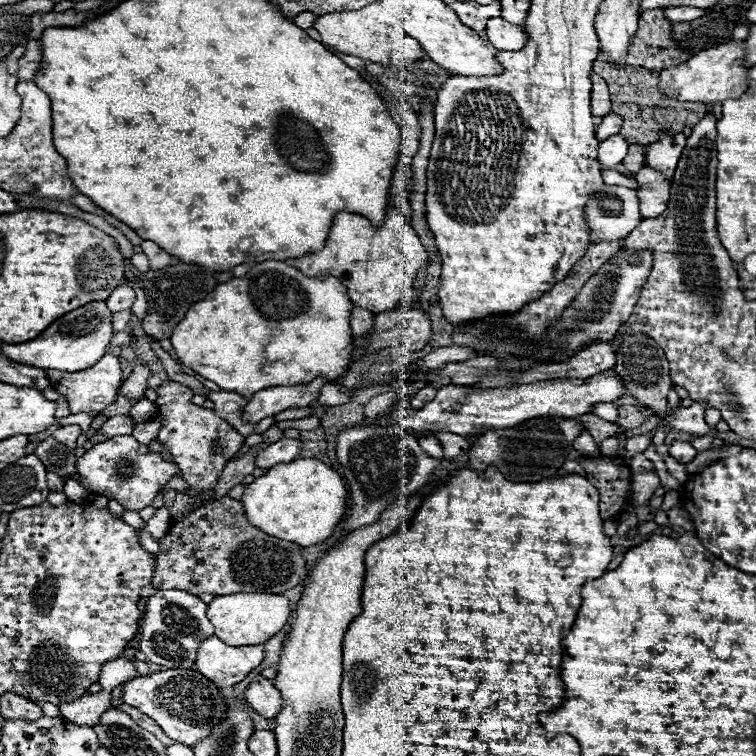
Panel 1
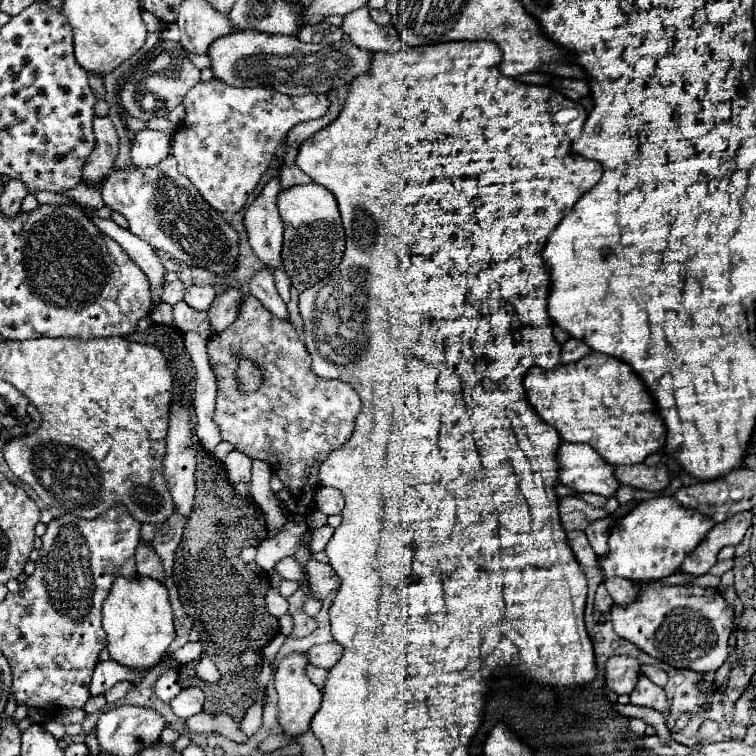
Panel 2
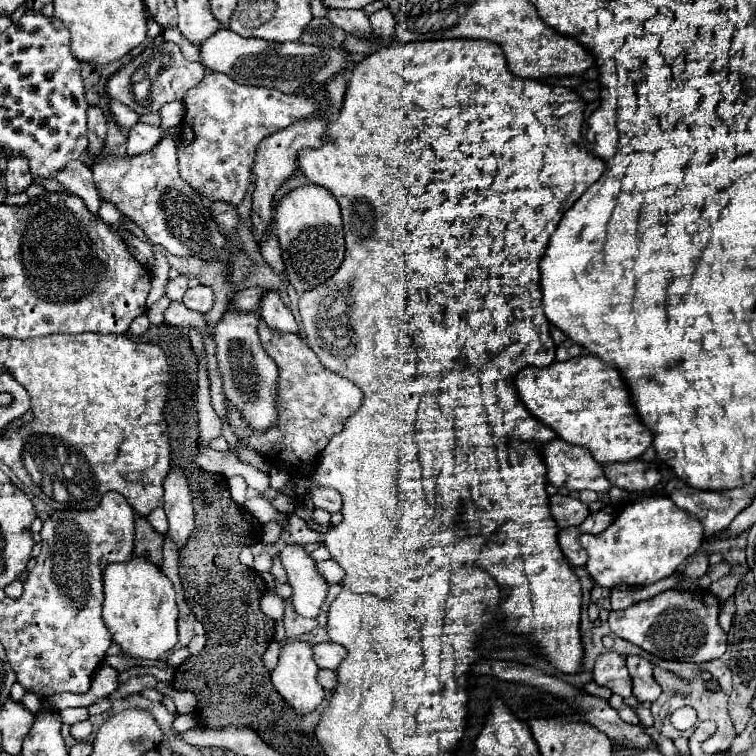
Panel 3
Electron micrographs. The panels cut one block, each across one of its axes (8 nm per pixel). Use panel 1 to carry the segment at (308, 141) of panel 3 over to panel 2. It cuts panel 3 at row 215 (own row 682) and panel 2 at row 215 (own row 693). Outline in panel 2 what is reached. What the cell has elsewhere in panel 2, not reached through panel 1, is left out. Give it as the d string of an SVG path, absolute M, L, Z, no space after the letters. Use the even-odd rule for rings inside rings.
M274 176L266 182L262 192L250 204L244 216L244 226L248 232L248 242L254 254L268 266L282 266L280 246L282 246L282 220L276 208L276 196L280 192L280 178Z

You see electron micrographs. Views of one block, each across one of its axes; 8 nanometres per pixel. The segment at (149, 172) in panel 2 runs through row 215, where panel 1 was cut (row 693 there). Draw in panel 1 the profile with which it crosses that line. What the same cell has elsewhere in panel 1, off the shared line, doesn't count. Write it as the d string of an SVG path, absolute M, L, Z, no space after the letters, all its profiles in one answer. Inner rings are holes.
M170 668L164 672L136 676L134 680L124 682L122 702L150 716L172 740L186 746L194 746L194 742L206 738L210 734L210 728L222 718L222 712L226 708L224 694L216 688L216 684L188 668Z

